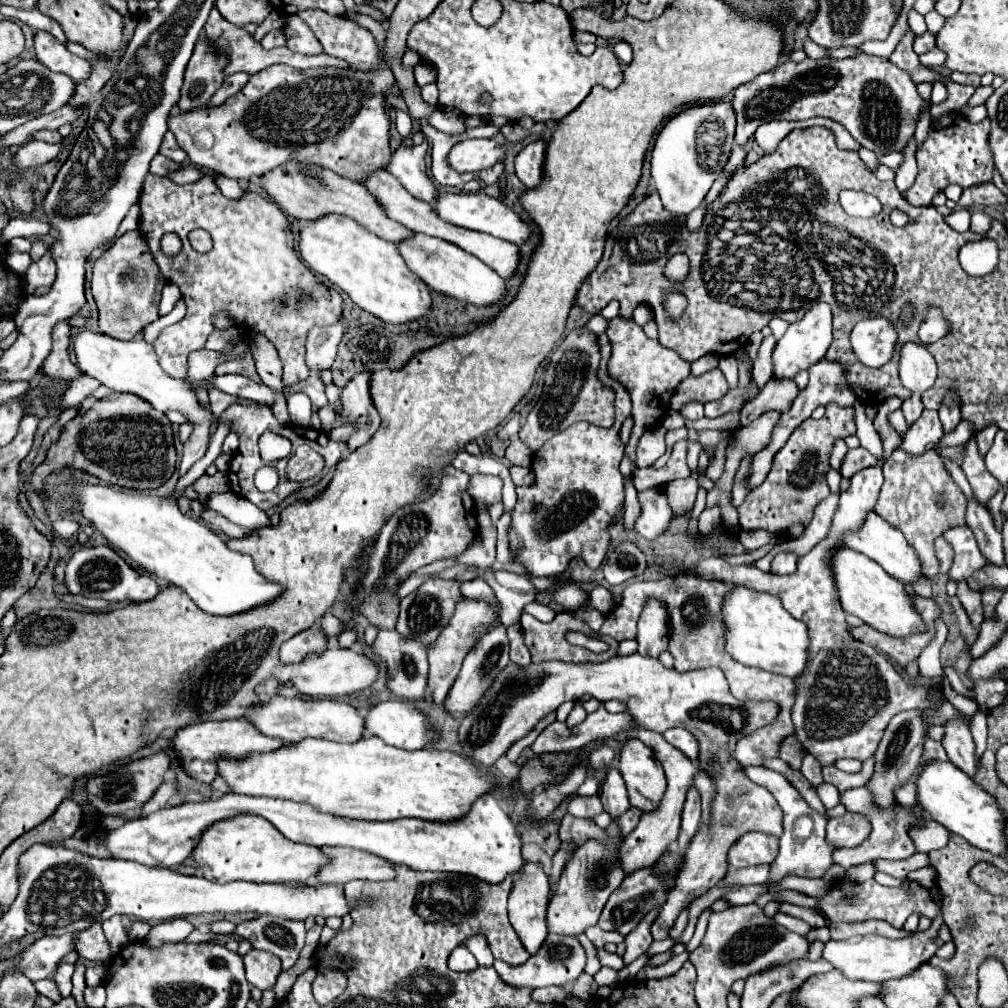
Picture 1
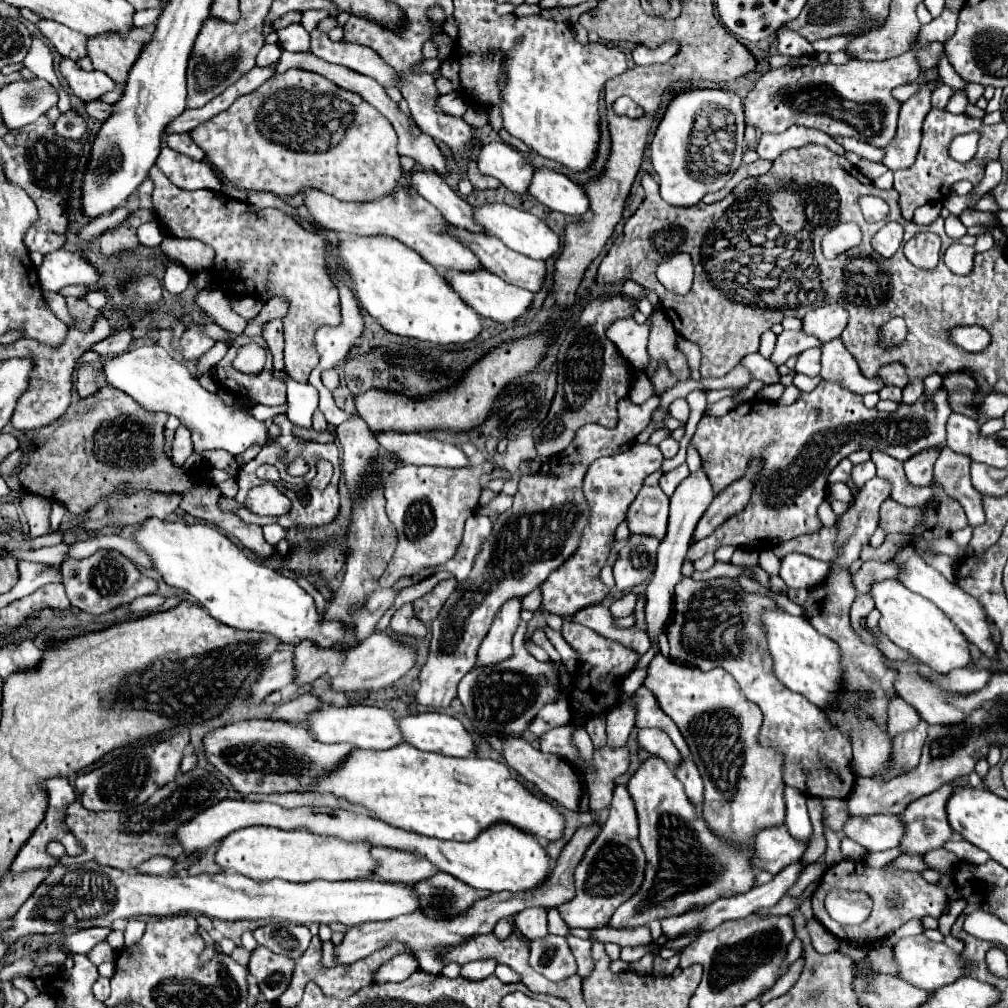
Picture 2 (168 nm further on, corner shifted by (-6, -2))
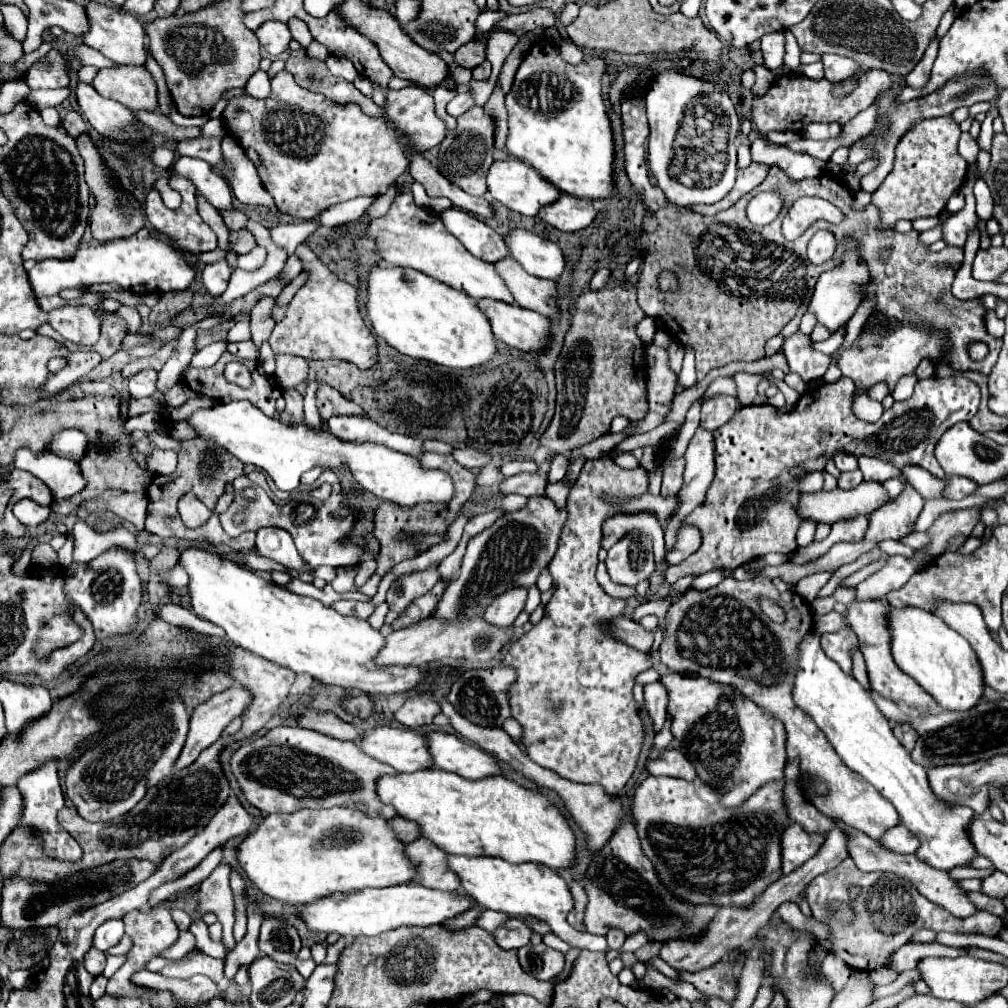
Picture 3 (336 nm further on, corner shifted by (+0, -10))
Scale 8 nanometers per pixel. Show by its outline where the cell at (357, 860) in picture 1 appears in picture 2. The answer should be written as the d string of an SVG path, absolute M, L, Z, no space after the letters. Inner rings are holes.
M375 846L373 856L377 858L379 868L371 878L377 878L377 880L405 882L405 884L413 886L417 882L429 880L435 874L439 874L439 868L435 868L431 862L427 862L425 858L421 858L413 852Z

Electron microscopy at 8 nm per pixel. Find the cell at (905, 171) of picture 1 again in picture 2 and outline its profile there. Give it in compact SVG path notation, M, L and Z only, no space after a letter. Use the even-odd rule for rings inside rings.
M923 84L917 94L913 94L907 102L903 102L897 122L897 132L893 140L885 146L885 156L881 164L889 170L903 170L905 166L913 164L917 156L919 142L921 142L921 122L925 114L931 110L931 92L935 84Z

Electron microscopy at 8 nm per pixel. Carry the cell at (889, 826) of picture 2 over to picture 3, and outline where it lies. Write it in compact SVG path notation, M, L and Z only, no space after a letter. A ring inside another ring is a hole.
M901 824L885 830L883 838L879 838L877 842L879 846L885 846L885 850L891 850L897 854L913 854L919 848L919 840Z

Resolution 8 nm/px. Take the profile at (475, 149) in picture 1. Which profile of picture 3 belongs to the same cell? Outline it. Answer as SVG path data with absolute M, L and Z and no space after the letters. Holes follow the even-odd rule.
M515 158L495 160L487 172L487 186L489 186L491 196L497 202L501 202L503 206L507 206L523 216L537 216L541 206L555 202L555 198L559 196L559 190L553 184L549 184L543 176L539 176L531 166L527 166Z

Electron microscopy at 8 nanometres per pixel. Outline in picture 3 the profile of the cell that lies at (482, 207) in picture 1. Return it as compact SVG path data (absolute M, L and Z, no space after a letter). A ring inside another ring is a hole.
M525 228L509 230L505 242L511 258L515 258L525 272L547 280L557 280L561 276L565 268L565 256L555 242Z

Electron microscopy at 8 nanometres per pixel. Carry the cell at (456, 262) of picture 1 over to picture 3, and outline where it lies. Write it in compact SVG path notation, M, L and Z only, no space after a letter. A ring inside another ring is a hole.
M493 298L477 300L479 310L487 314L497 340L519 350L541 350L549 340L549 320L517 304L495 302Z

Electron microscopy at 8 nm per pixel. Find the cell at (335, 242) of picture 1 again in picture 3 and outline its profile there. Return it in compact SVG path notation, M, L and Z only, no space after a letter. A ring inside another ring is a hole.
M371 266L365 310L375 334L405 356L447 368L473 368L489 362L495 354L495 336L475 300L419 270Z

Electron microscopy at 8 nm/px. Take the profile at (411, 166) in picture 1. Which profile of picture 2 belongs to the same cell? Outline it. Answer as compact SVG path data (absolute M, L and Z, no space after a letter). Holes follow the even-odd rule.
M415 172L411 176L411 184L427 202L431 202L445 216L449 224L475 234L485 232L485 228L473 218L475 208L467 204L455 190L451 190L441 176L433 172Z

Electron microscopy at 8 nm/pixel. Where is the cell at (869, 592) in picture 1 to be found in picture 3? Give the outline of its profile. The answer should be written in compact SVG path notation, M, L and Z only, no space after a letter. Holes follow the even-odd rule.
M889 606L887 630L891 634L891 652L895 664L915 678L945 710L969 710L983 694L983 672L969 642L951 630L939 616L905 606Z

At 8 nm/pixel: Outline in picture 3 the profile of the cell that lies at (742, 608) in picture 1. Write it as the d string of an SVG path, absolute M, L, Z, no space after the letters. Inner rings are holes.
M811 632L797 646L797 672L793 678L795 704L815 720L839 758L895 806L901 824L919 838L921 846L915 856L921 862L937 870L969 866L977 856L967 836L967 826L975 812L967 806L949 808L935 798L925 768L911 760L907 750L893 736L889 720L879 712L871 694L825 654L819 638L819 632Z

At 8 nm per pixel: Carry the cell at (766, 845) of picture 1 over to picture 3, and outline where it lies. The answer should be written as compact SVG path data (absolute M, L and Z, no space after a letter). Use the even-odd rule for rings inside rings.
M791 824L781 834L781 874L803 866L823 844L823 836L807 834L799 824Z

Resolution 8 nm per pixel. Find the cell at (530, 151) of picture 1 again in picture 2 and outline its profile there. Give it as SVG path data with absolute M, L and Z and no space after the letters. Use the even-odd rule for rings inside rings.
M549 168L535 170L529 194L549 210L567 216L583 216L589 212L589 198L581 186L569 180L565 174Z

